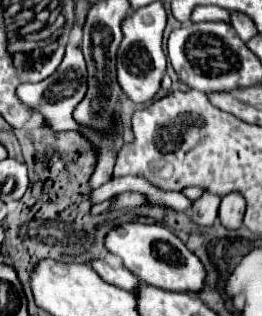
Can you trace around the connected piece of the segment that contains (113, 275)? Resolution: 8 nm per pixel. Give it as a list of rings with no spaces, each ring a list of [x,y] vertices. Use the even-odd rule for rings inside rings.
[[[93,261],[91,263],[93,265],[93,269],[101,275],[101,279],[105,279],[107,283],[111,283],[111,285],[117,285],[117,287],[121,287],[121,289],[125,289],[125,291],[129,291],[131,295],[137,295],[137,291],[139,291],[139,287],[143,285],[141,283],[141,279],[137,279],[131,271],[127,271],[125,267],[111,267],[109,263],[105,263],[105,261]]]

